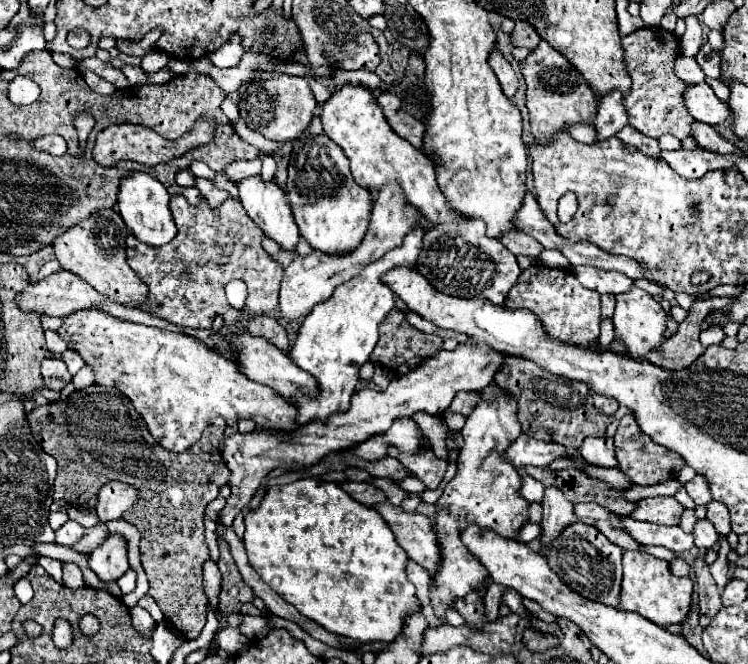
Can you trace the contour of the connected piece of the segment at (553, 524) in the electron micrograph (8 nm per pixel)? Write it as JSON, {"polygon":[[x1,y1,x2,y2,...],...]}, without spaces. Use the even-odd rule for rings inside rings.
{"polygon":[[555,486,545,488,543,496,543,520,541,520,541,554,549,556,549,542,565,530,565,526,571,526,579,518,573,514,573,504,557,490]]}

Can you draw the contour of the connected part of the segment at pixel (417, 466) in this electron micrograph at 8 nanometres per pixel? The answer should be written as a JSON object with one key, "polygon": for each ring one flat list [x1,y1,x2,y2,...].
{"polygon":[[389,450,387,456,397,458,409,476,425,484,425,490,435,490,447,472,447,462,437,458,431,450,421,450,421,454,401,454,399,450]]}

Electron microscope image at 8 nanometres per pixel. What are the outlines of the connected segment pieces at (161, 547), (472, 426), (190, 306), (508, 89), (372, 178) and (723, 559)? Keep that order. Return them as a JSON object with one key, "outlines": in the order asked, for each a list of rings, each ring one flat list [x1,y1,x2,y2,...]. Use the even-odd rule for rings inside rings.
{"outlines":[[[93,384,85,390,75,390,69,398,53,402,49,406,35,408,27,414,33,438,37,444,57,460,57,478,53,484,53,498,65,500,71,506,91,506,97,490,111,480,131,484,139,496,135,506,125,512,125,520,139,528,141,532,141,564,149,578,149,596,159,604,167,622,185,638,193,640,201,634,207,622,207,598,201,592,201,566,209,560,209,548,203,534,203,512,205,506,219,496,219,486,227,484,229,468,225,468,221,458,221,440,225,438,225,418,219,418,219,426,207,426,203,438,199,438,189,450,173,454,157,444,149,434,143,418,137,414,129,398,119,390]],[[495,384,481,390,481,402,461,430,463,446,457,458,457,472,435,502,437,514,431,518,431,526,437,534,437,544,441,550,441,560,431,578,429,600,433,612,437,618,441,618,441,624,447,624,445,612,447,608,453,608,455,600,467,596,469,592,479,592,483,596,489,584,489,572,459,538,465,526,475,524,479,528,489,528,503,538,517,540,517,532,523,524,529,522,529,502,521,496,521,476,505,456,505,450,519,434,521,426,517,424,517,400,505,396,503,390]],[[177,194,171,196,171,212,177,224,177,236,169,244,153,248,131,234,127,236,127,262,149,286,147,312,179,326,211,328,217,316,231,326,247,316,273,312,277,308,283,268,263,250,261,240,265,234,245,214,239,200,227,198,219,210,211,210,203,198,199,206,191,206],[231,280,243,280,249,288,247,304,241,312,225,298,225,284]],[[493,50,491,52,491,58,489,58,489,64,493,68,493,72,497,74,499,82,501,82,501,88,505,92,507,98,511,98,515,92,517,92,517,76,511,68,511,64,501,56,499,50]],[[345,84,335,90,331,98,321,106,321,122,325,134,343,148,345,156,351,160,351,172,359,186,369,190,379,190,387,182,397,182,407,200,419,208,419,212,433,224,441,222,463,222,465,218,453,212,437,186,437,176,433,162,417,148,409,146,401,136,397,136,385,122,385,114,377,104,371,88,363,84]],[[723,538,719,556,717,556,717,560,711,564,711,574,713,574,713,578,715,578,715,582,717,582,717,586,719,586,721,592,723,592,723,588,725,588,725,584,729,582,729,578,727,578,727,570,729,570,727,554,729,554,729,550,731,550,731,548,729,548,729,542,727,542,727,538]]]}

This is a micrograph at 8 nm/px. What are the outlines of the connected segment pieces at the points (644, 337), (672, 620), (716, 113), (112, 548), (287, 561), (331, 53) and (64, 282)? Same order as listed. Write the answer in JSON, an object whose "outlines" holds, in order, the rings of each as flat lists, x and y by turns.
{"outlines":[[[633,286,633,290,627,290,625,294,617,294,613,324,615,324,615,334,627,344,631,358,641,358,643,354,659,348,661,340,665,338,665,312,661,304,637,286]],[[637,550,623,552,623,584,621,584,621,610,637,612,643,618,655,622,657,626,681,624,689,614,693,582,685,578,677,578,669,572,667,560,657,560,649,554,641,554]],[[705,82,689,84,685,88,685,106,695,120,711,126,731,118,729,104,721,102]],[[109,534,105,542,89,556,89,568,103,584,119,580,129,570,127,540,121,534]],[[305,478,287,486,269,488,259,508,245,514,243,542,249,562,261,580,303,616,319,622,327,632,357,642,393,642,401,634,403,616,419,604,405,574,409,558,395,542,387,522,373,508,349,498,335,482]],[[361,32,355,36,355,40,343,44,343,46,327,46,325,56,329,64,341,68,341,70,359,70,367,68,375,72,379,66,379,46,373,40,369,32]],[[57,272,49,278,29,284,17,294,17,306,41,316,69,316,71,312,93,308,95,302,107,300,91,286,87,286,73,272]]]}

